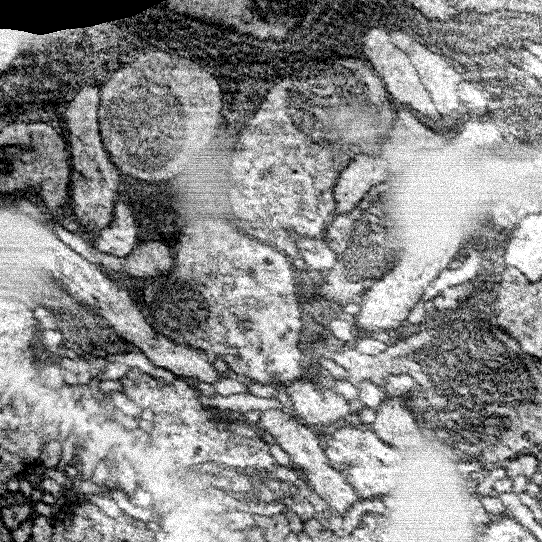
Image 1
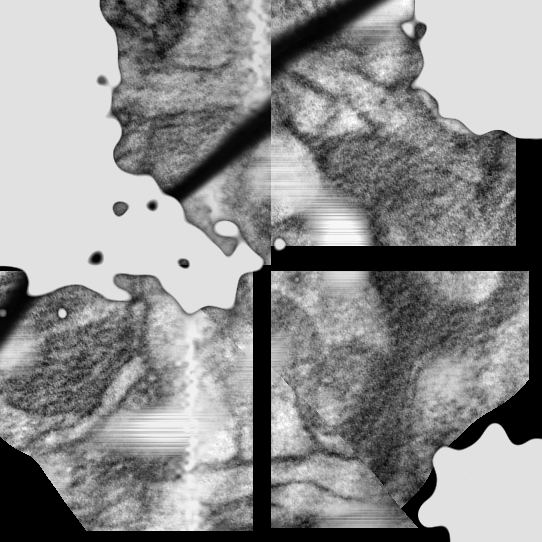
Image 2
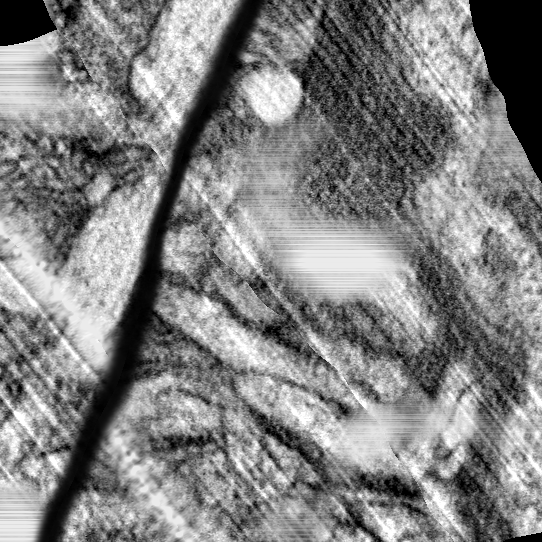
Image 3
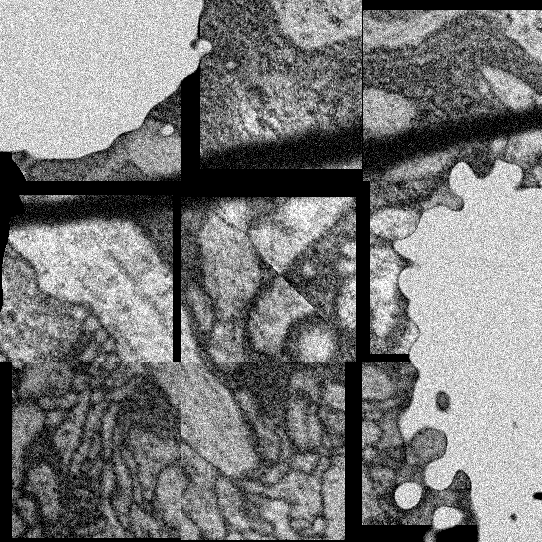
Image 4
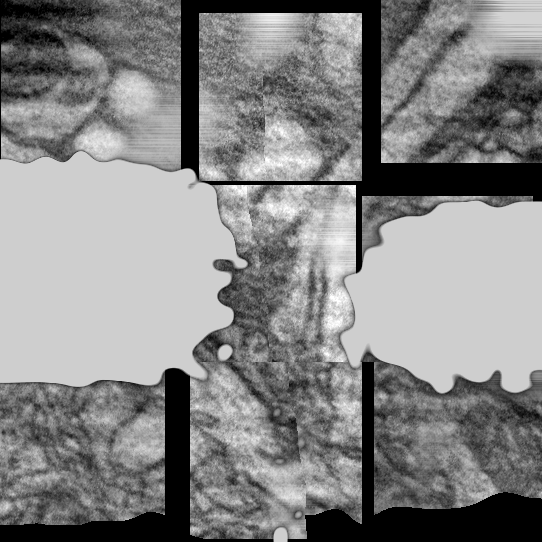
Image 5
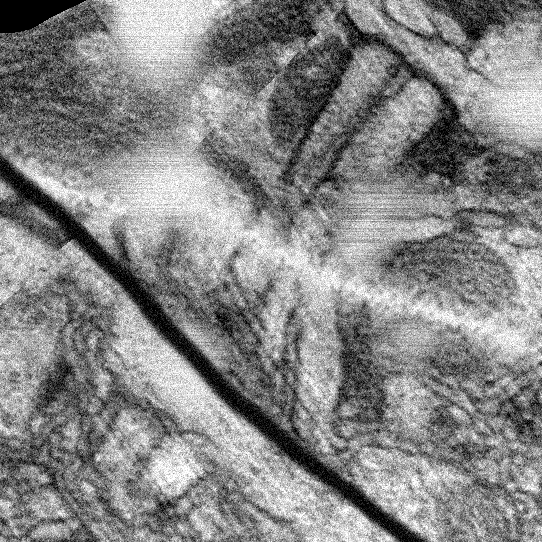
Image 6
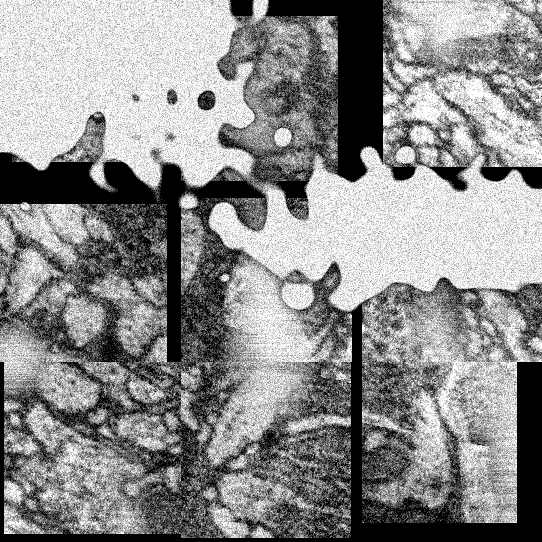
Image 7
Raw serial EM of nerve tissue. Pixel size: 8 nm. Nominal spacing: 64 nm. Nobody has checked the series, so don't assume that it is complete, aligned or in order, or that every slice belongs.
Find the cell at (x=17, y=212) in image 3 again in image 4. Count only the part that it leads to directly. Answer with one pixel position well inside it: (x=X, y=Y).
(x=152, y=453)

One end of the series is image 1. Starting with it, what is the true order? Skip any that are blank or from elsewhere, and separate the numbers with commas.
1, 7, 2, 6, 5, 3, 4

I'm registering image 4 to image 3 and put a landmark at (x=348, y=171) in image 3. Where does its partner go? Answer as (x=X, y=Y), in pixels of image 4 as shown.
(x=259, y=87)

